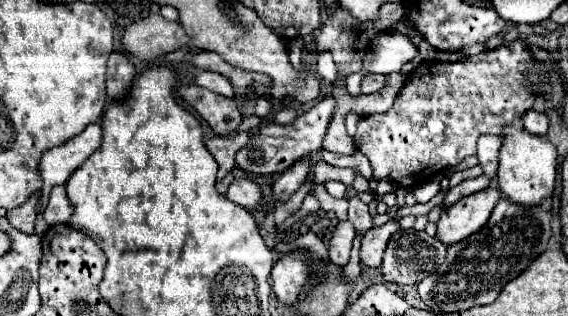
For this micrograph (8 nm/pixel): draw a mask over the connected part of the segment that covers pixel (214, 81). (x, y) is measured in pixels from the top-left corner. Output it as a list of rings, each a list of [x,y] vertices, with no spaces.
[[[199,70],[195,74],[195,84],[207,88],[207,90],[213,90],[217,94],[223,94],[223,96],[233,96],[233,86],[231,82],[221,76],[221,74],[215,74],[215,72],[207,72],[207,70]]]

